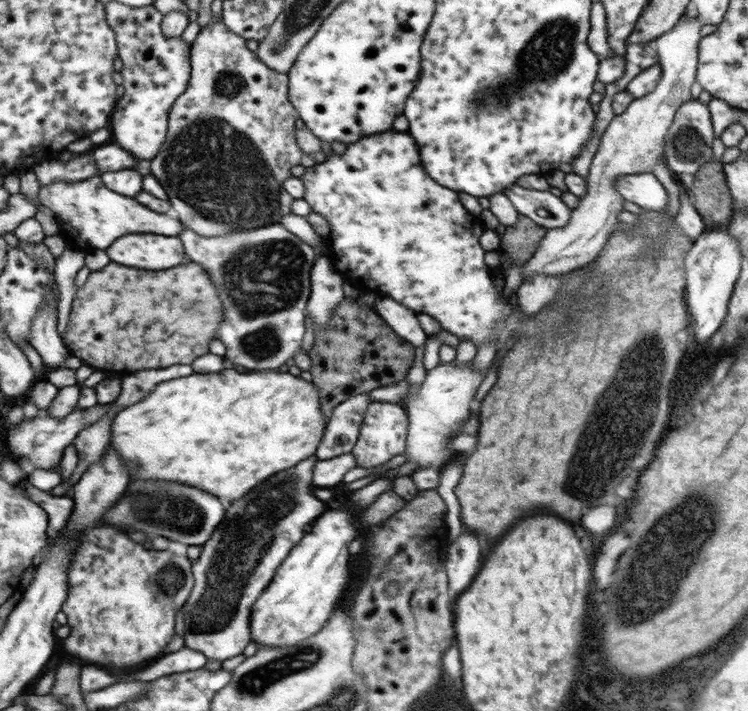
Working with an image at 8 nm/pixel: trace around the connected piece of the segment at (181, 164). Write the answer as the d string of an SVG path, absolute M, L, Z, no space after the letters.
M212 18L210 26L204 26L198 33L192 47L192 88L180 96L180 104L176 104L176 112L172 112L172 132L167 132L168 144L164 144L164 152L156 156L151 162L151 174L155 176L158 183L168 196L168 201L172 208L178 212L178 220L184 220L188 228L194 232L200 232L200 236L222 236L237 231L257 230L258 228L281 224L282 218L292 213L292 202L294 198L283 188L284 182L292 177L291 169L299 166L303 160L303 149L299 147L298 135L296 131L296 120L299 117L299 111L288 98L289 76L272 70L263 60L260 60L258 54L246 48L245 38L230 32L223 22L223 18L218 21Z

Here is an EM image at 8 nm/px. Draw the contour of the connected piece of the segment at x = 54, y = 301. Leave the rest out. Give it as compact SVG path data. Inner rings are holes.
M60 282L52 284L53 296L40 308L35 323L32 324L31 344L38 350L49 369L64 367L64 362L74 354L58 332L58 301L61 301Z

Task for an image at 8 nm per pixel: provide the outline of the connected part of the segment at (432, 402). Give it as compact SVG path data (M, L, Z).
M456 360L440 362L436 368L426 371L425 380L420 390L416 392L416 396L404 404L406 415L408 415L408 436L406 436L404 454L406 462L416 462L417 467L414 472L422 467L440 470L456 458L452 454L454 450L450 446L450 440L446 438L450 436L452 430L462 426L458 422L468 420L468 412L470 412L468 406L476 388L482 384L482 375L484 374L474 370L474 360L462 368L460 364L456 364Z

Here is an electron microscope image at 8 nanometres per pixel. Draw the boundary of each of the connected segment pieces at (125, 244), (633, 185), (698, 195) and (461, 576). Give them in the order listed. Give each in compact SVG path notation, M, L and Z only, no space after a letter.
M126 235L107 252L118 264L149 271L166 271L186 260L182 242L174 236Z
M652 173L622 175L615 186L628 202L632 201L645 210L668 212L670 206L668 190Z
M719 161L704 164L702 171L696 175L694 189L690 193L696 200L694 208L705 225L705 230L728 226L732 216L732 198L730 188L726 186L722 166Z
M462 528L462 534L458 538L452 540L452 546L448 548L448 558L447 558L447 572L451 579L451 592L456 597L474 580L474 576L478 574L480 570L480 544L478 544L478 538L474 534L470 534L468 528Z

